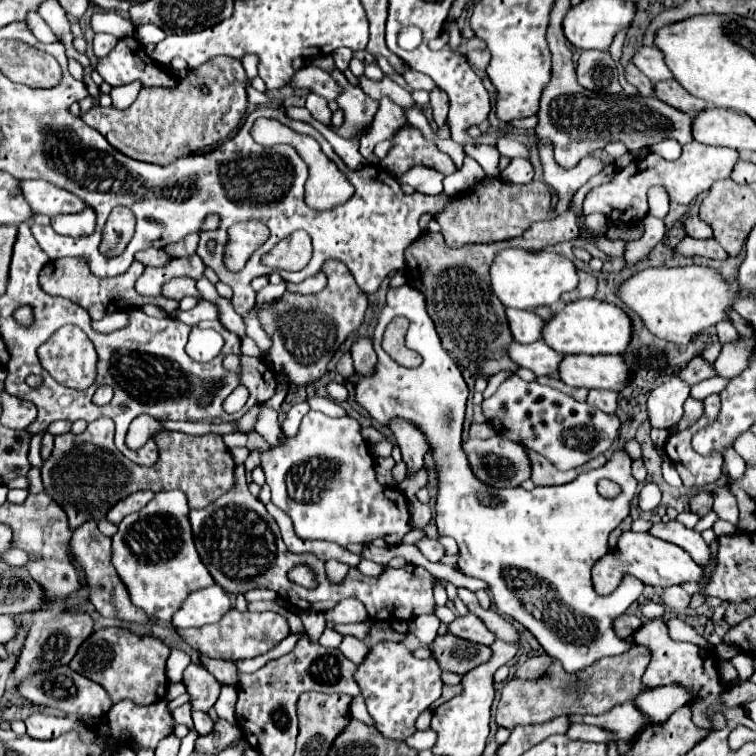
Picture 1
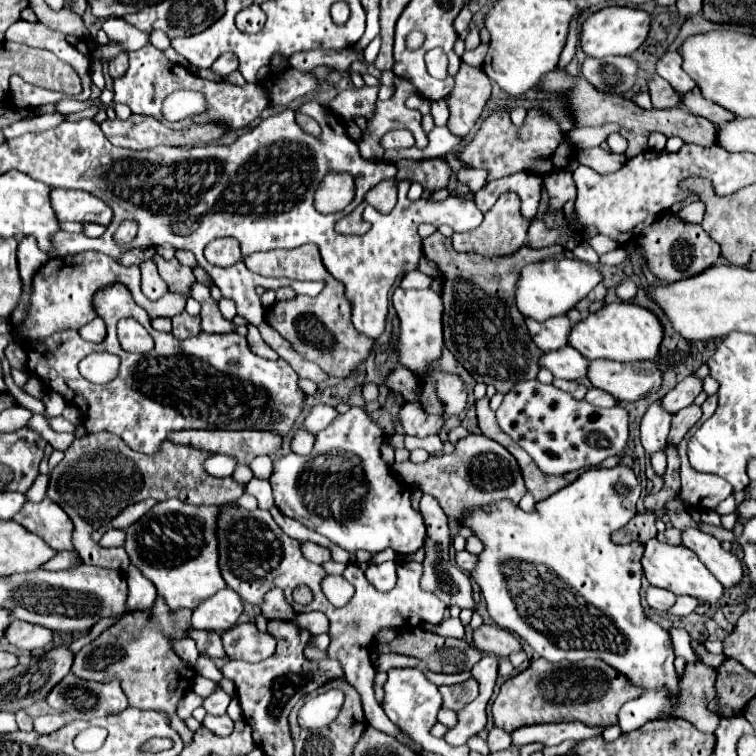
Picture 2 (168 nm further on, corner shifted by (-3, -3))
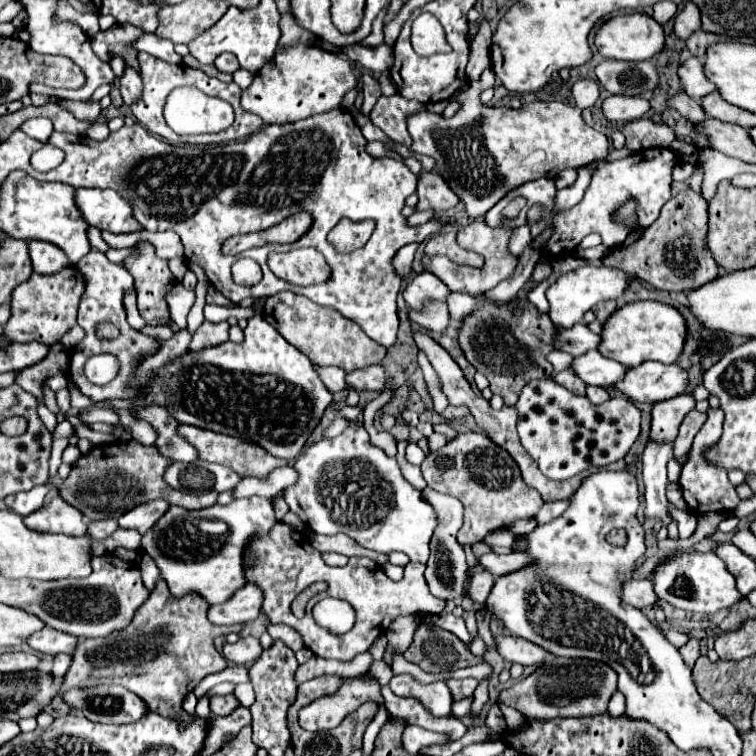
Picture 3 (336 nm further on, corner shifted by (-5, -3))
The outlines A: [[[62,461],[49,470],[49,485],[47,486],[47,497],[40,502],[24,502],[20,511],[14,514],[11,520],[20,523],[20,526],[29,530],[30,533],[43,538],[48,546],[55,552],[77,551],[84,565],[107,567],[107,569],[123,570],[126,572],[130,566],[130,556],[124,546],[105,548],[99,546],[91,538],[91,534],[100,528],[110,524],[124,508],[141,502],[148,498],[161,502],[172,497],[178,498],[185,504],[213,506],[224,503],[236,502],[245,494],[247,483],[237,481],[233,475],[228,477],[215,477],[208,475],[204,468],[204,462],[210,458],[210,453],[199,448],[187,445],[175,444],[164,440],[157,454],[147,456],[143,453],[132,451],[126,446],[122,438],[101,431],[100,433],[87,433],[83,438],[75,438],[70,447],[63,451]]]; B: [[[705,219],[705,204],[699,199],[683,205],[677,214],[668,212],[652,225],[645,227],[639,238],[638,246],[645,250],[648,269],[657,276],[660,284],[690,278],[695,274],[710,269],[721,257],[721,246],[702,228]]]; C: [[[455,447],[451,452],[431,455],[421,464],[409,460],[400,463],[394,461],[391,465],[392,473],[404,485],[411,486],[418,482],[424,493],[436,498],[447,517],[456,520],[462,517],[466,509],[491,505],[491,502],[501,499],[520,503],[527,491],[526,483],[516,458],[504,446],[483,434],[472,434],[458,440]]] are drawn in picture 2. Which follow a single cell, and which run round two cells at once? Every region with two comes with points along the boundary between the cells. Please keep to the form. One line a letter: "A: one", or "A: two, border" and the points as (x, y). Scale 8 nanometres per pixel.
A: two, border (46, 497), (53, 500), (71, 520), (73, 527), (70, 541), (75, 550)
B: two, border (677, 214), (676, 216), (684, 222), (700, 225)
C: one

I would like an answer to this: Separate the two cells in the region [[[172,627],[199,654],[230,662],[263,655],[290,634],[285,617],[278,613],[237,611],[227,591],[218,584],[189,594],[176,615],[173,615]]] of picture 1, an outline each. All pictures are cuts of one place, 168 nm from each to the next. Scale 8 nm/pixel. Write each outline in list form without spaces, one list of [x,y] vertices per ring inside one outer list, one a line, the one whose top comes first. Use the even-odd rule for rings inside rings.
[[[218,584],[189,594],[176,615],[172,627],[176,629],[203,627],[218,623],[233,607],[227,591]]]
[[[234,606],[218,623],[196,628],[176,629],[176,631],[199,654],[206,655],[209,658],[235,662],[267,653],[289,636],[290,627],[285,617],[278,615],[278,613],[250,610],[241,612],[237,611]]]

